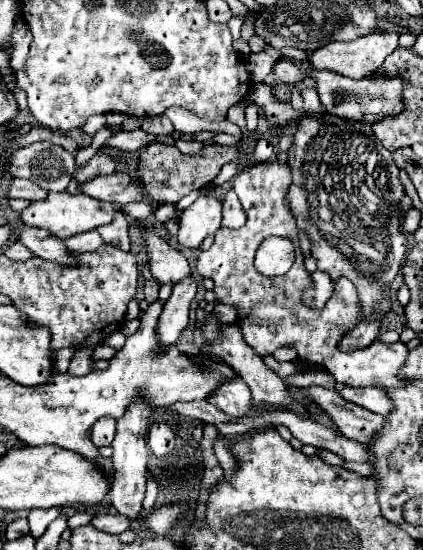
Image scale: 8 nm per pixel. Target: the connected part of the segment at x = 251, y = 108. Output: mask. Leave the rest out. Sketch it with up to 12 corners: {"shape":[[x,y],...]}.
{"shape":[[247,105],[245,118],[251,133],[258,125],[257,105]]}

